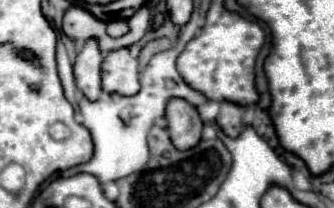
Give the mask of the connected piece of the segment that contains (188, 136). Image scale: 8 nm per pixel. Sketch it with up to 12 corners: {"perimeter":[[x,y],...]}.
{"perimeter":[[181,98],[165,108],[167,130],[177,150],[201,140],[203,120]]}

